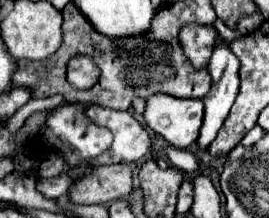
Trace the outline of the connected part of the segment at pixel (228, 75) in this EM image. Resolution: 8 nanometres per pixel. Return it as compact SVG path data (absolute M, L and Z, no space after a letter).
M224 40L220 46L214 48L208 74L212 78L212 88L204 96L204 124L200 130L198 144L208 148L208 144L216 138L218 130L222 128L240 88L240 60L228 46L230 42Z

